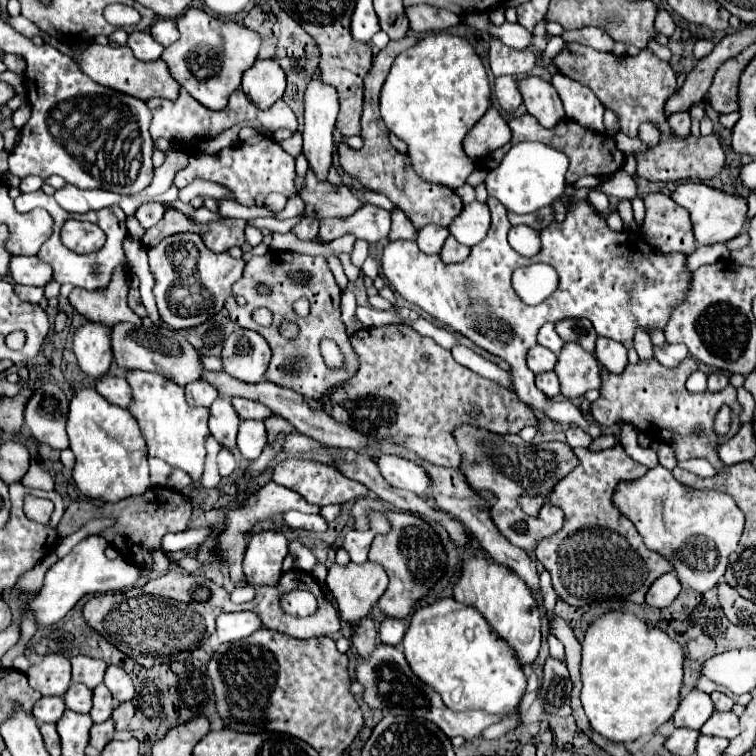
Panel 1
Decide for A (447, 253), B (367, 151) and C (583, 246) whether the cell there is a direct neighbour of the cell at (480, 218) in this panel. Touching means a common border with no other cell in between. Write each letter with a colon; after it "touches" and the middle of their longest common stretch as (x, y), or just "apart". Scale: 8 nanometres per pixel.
A: touches (458, 241)
B: touches (456, 217)
C: touches (489, 226)

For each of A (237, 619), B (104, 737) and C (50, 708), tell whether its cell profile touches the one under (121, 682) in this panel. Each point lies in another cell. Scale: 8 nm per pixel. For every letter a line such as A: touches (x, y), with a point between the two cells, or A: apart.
A: apart
B: apart
C: apart

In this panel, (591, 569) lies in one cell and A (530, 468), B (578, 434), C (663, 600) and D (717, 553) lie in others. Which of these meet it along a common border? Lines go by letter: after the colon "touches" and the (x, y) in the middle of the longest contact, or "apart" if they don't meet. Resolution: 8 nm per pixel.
A: touches (548, 503)
B: touches (581, 446)
C: touches (653, 582)
D: touches (634, 525)

